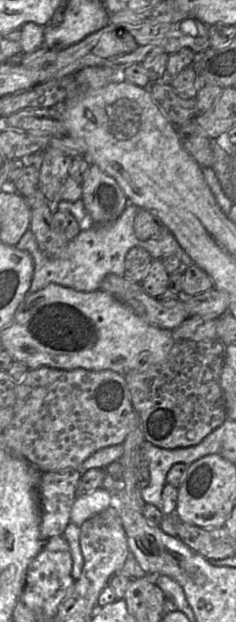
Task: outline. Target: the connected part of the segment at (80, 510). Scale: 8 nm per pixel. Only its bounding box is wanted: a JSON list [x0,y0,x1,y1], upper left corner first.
[70,488,113,527]

